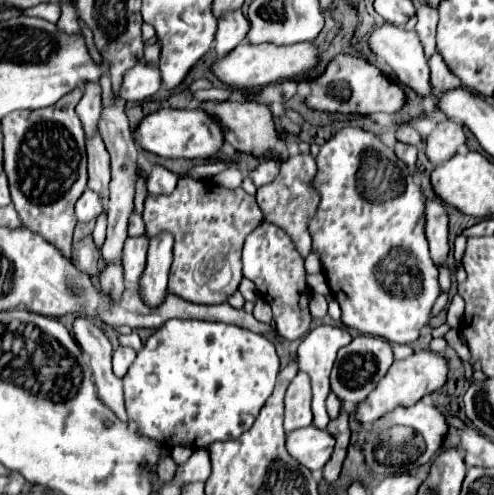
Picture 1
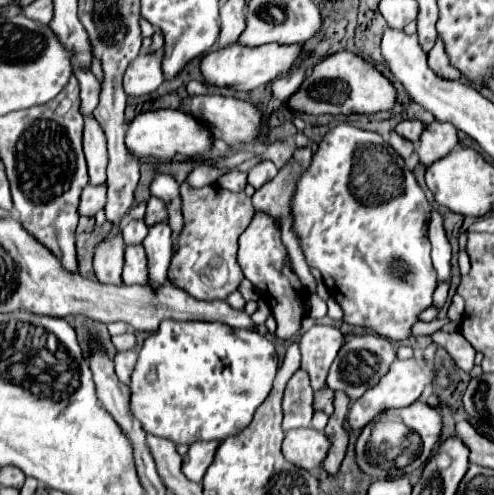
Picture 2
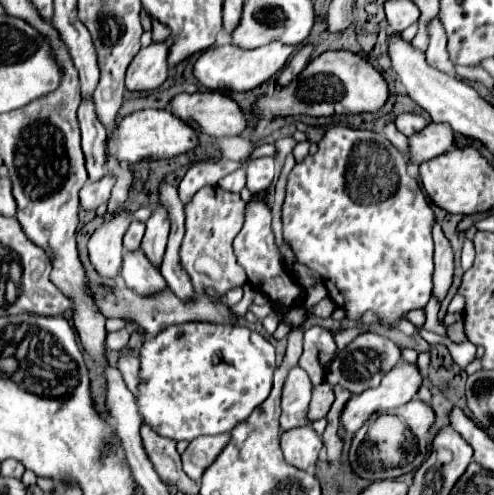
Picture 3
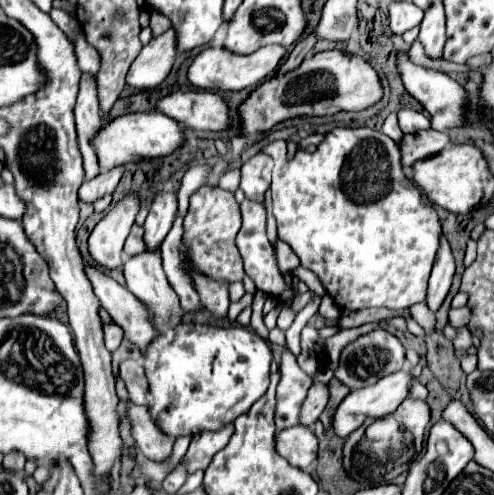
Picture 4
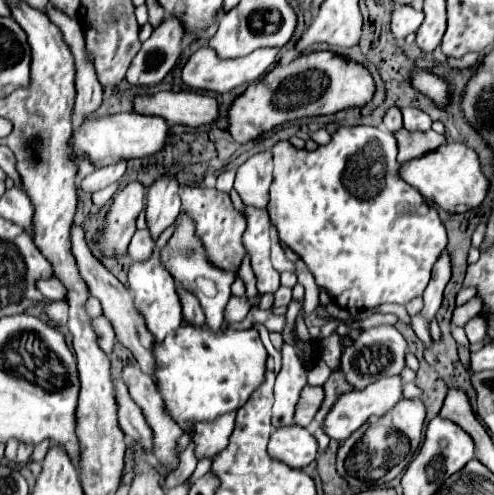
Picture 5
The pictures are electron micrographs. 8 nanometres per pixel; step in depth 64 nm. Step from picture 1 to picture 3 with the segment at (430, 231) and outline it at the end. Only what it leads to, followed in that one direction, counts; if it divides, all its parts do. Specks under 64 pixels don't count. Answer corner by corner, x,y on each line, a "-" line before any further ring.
440,224
434,228
434,276
432,276
432,296
442,302
450,284
452,284
452,274
454,274
454,256
452,256
452,246
448,244
446,236
440,230

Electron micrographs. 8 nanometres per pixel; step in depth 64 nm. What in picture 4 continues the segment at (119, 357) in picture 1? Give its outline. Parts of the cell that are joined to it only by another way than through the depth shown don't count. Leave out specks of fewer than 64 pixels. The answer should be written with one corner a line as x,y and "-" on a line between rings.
126,360
120,364
120,378
126,384
128,396
134,404
148,406
148,378
144,374
144,368
136,360

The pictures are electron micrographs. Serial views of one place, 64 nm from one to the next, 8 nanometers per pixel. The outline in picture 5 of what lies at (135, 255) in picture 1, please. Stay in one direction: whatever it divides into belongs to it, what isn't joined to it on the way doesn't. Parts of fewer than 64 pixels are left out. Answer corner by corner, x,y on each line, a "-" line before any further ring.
174,224
167,228
156,240
156,252
152,254
152,260
146,260
146,264
132,264
130,272
128,272
130,288
134,292
134,306
140,312
140,316
144,318
144,324
146,324
148,332
154,336
156,342
162,342
168,332
178,330
180,324
182,324
182,304
180,304
180,298
176,294
174,278
162,268
160,258
158,258
160,248
166,244
173,232

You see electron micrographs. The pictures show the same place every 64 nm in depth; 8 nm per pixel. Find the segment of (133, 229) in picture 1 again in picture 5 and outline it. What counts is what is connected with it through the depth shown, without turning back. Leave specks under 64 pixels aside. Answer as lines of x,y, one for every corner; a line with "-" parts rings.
138,230
132,236
132,242
128,246
128,254
132,256
134,262
146,262
154,252
154,244
156,244
156,240
150,236
148,230

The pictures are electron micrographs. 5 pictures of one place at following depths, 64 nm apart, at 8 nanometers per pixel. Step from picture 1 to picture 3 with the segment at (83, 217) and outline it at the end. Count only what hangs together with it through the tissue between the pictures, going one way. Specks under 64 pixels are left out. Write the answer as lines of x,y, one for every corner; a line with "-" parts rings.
104,174
102,180
84,184
80,190
80,206
84,210
96,210
102,202
106,202
110,198
110,190
112,190
114,182
116,182
114,174

